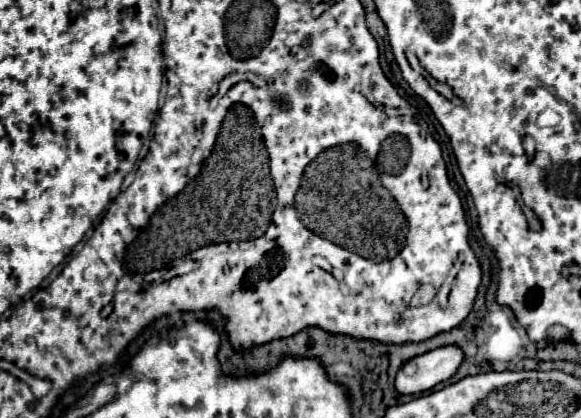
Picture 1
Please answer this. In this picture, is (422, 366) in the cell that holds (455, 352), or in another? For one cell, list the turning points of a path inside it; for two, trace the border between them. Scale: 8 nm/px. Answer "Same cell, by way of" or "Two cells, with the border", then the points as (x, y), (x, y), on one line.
Same cell, by way of (431, 362)

